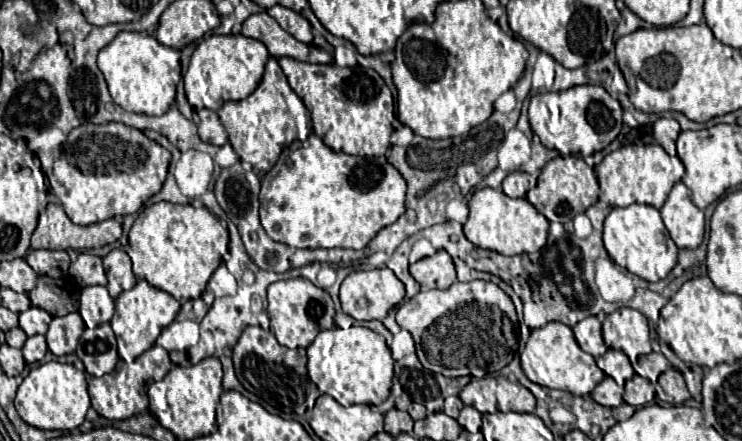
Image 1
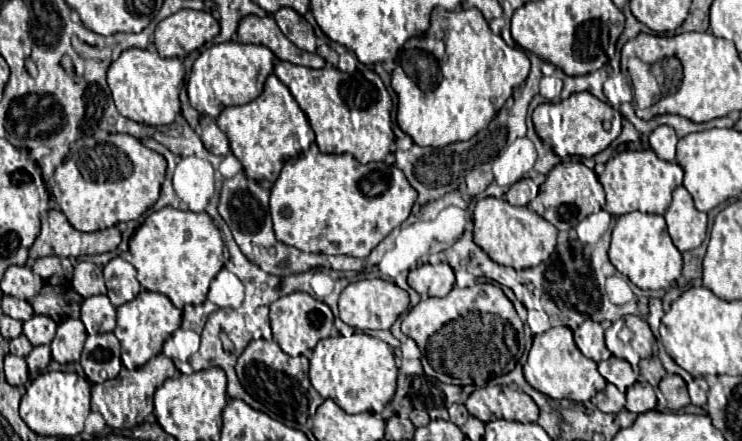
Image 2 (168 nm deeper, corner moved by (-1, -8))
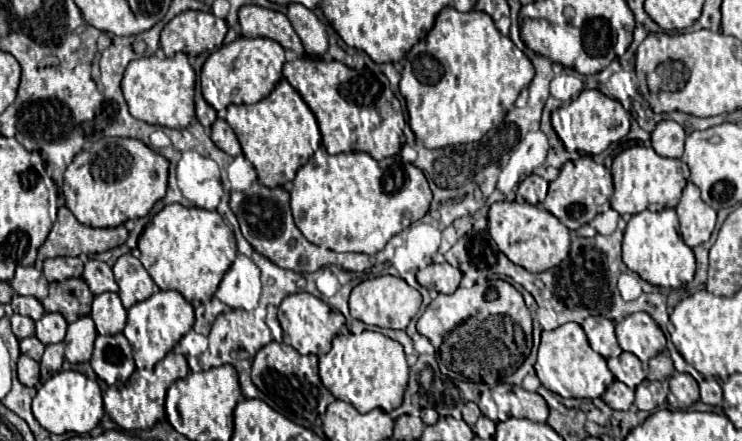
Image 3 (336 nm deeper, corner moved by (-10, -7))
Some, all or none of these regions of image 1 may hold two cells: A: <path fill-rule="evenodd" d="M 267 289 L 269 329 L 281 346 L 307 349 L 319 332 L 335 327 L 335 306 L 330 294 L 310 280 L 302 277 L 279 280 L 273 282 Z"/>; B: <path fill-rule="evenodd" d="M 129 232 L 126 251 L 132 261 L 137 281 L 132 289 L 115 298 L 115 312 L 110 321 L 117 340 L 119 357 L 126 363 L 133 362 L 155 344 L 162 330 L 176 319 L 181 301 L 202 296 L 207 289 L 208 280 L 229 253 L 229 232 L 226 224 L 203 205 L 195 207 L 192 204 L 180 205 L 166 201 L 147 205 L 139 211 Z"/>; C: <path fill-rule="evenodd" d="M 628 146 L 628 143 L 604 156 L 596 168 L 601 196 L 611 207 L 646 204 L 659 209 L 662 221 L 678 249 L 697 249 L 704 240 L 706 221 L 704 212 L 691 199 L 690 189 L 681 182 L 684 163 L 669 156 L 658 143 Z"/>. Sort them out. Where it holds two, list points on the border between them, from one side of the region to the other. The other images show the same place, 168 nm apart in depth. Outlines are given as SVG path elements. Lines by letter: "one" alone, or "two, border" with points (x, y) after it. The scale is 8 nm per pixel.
A: one
B: two, border (137, 279), (145, 279), (151, 285), (171, 293), (180, 301)
C: two, border (680, 181), (671, 188), (665, 202), (658, 208)

